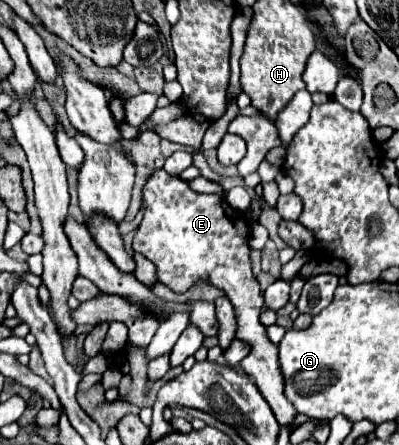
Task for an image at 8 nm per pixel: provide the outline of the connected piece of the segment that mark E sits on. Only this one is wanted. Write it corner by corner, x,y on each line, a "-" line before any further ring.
157,168
147,178
141,194
143,220
133,238
133,250
141,252
157,268
159,282
175,292
185,292
199,278
211,280
213,286
221,288
235,308
237,338
249,344
249,354
241,360
245,374
253,378
263,398
269,402
277,422
287,426
295,418
293,404
283,394
283,376
277,362
277,346
267,338
265,326
261,324
263,294
259,282
253,278
249,260
249,222
245,214
231,208
225,196
219,194
199,194
187,180
167,174

